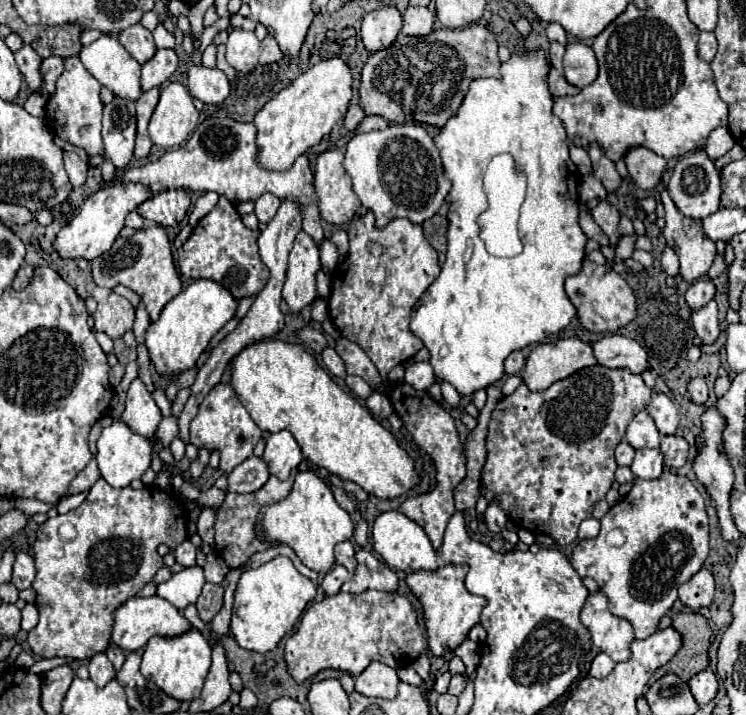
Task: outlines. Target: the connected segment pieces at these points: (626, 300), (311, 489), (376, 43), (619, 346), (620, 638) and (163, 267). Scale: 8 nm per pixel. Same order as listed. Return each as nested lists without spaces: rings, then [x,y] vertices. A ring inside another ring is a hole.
[[[585,258],[581,272],[565,280],[565,290],[577,308],[577,318],[591,332],[617,332],[621,326],[629,324],[637,316],[637,304],[635,304],[633,290],[611,268],[609,262],[603,266],[597,266]]]
[[[311,470],[297,472],[289,496],[277,504],[263,506],[259,514],[261,538],[291,546],[295,554],[301,558],[301,562],[315,572],[327,572],[335,564],[335,556],[333,556],[335,544],[351,538],[353,530],[355,526],[349,514],[335,502],[329,484]]]
[[[387,6],[369,12],[361,22],[361,40],[369,52],[389,48],[401,32],[401,12],[395,6]]]
[[[607,334],[591,344],[599,364],[607,368],[629,368],[633,374],[641,374],[649,368],[647,352],[633,340],[621,334]]]
[[[603,592],[589,594],[585,608],[581,612],[581,620],[591,630],[595,646],[599,646],[615,662],[629,660],[629,646],[635,640],[633,626],[627,620],[617,618],[609,612],[607,596]]]
[[[155,224],[135,232],[131,238],[117,238],[109,252],[101,254],[91,262],[91,276],[97,286],[113,290],[117,284],[123,284],[139,294],[141,302],[147,308],[151,320],[157,320],[163,306],[181,292],[181,280],[173,264],[171,244],[163,226]]]

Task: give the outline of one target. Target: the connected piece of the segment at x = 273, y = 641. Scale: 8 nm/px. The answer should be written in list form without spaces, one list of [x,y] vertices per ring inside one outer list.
[[[275,556],[259,568],[245,570],[239,576],[235,588],[231,636],[241,648],[265,654],[273,650],[283,636],[291,634],[301,612],[311,602],[311,598],[315,598],[315,594],[317,586],[307,576],[299,574],[287,556]]]

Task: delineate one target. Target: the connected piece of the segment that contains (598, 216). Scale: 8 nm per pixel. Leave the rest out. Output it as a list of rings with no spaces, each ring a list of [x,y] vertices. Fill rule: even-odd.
[[[599,202],[597,208],[591,210],[595,222],[601,226],[601,230],[607,234],[611,246],[617,246],[621,236],[619,236],[619,210],[615,206],[611,206],[609,202]]]

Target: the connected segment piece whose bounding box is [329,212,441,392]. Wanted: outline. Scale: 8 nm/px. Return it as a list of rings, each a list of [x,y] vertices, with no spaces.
[[[373,212],[349,224],[349,254],[333,274],[329,316],[341,336],[359,344],[381,374],[379,392],[389,384],[387,374],[397,364],[413,358],[423,342],[409,330],[409,316],[421,294],[439,276],[437,252],[423,236],[423,228],[405,218],[391,220],[385,228],[373,226]]]

